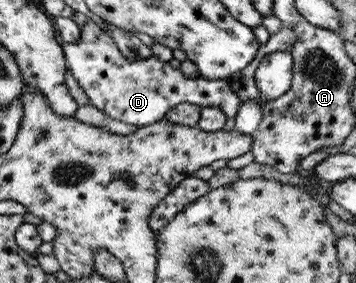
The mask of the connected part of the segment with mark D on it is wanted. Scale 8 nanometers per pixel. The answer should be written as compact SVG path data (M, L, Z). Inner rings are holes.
M89 19L80 27L80 33L77 43L62 44L66 68L87 95L88 105L99 109L107 118L141 128L163 121L163 116L171 108L181 103L191 103L200 108L217 107L226 118L234 119L240 103L225 78L203 79L197 76L187 79L179 70L152 56L139 61L128 61L118 51L112 37L105 35Z

